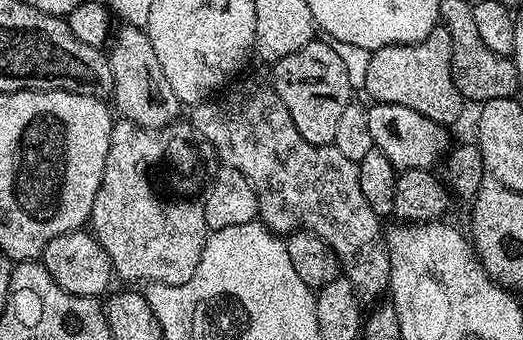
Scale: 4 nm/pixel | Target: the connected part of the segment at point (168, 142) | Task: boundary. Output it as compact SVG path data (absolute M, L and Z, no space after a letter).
M123 119L117 120L112 126L110 135L110 151L106 155L106 167L102 175L102 183L98 187L98 195L94 195L94 207L90 218L90 232L95 237L96 242L104 248L106 255L112 264L112 272L117 278L124 281L144 281L154 285L181 285L186 283L194 275L198 263L202 259L204 244L210 232L206 223L206 211L204 210L203 196L195 193L196 185L200 191L207 190L208 184L212 181L212 176L216 174L218 168L218 158L214 147L209 141L204 140L204 136L196 132L191 124L173 123L167 125L165 129L144 129L132 121Z

